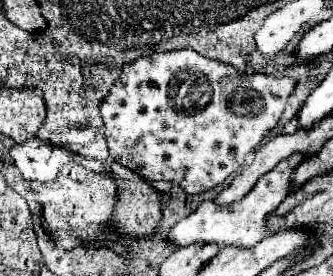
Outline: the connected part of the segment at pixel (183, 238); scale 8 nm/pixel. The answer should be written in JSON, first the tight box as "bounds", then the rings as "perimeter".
{"bounds":[168,153,304,247],"perimeter":[[[302,153],[290,155],[288,159],[278,163],[274,171],[262,175],[262,179],[258,179],[252,191],[232,205],[218,205],[216,201],[202,201],[200,207],[190,217],[178,221],[174,229],[168,231],[168,241],[174,243],[176,247],[188,247],[192,243],[214,243],[220,247],[226,247],[226,245],[254,247],[254,243],[260,243],[264,237],[272,233],[268,219],[278,209],[278,205],[292,193],[290,191],[292,173],[302,161],[304,161]]]}

